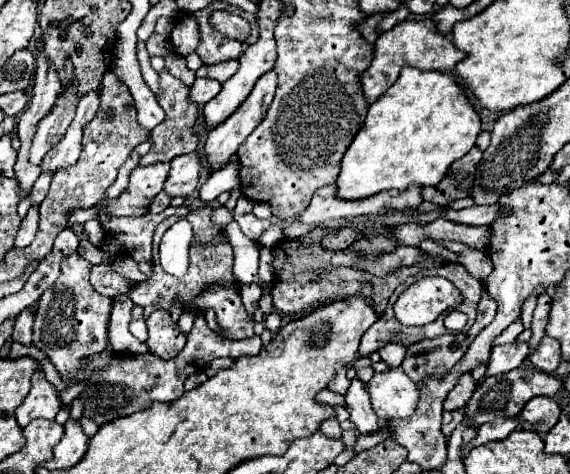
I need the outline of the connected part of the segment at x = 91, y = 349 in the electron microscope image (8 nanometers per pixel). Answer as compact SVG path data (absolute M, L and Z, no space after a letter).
M71 254L61 264L61 276L57 282L43 292L35 312L33 344L49 356L57 372L63 378L75 380L81 370L81 358L101 354L107 346L107 322L113 300L101 296L89 284L91 264L79 254Z

